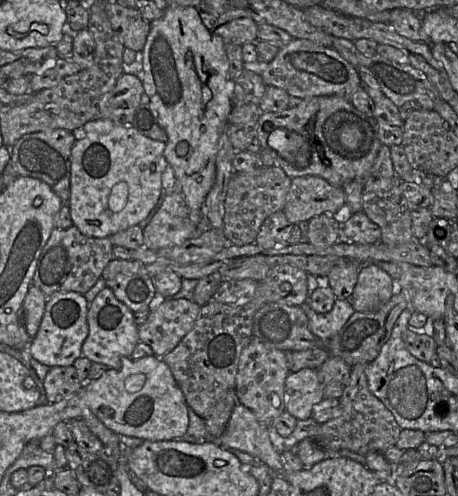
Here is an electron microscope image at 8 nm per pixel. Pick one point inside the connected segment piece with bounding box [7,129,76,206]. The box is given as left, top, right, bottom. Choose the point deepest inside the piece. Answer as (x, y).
(46, 155)

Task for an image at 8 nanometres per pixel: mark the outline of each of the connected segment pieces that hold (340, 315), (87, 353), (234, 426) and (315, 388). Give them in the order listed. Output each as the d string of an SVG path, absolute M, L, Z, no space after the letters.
M335 300L333 308L326 314L315 313L309 304L303 303L301 309L308 320L309 330L321 341L335 336L355 313L350 300Z
M108 287L101 290L89 304L87 324L89 333L82 345L82 356L111 369L120 369L122 357L130 357L135 346L140 342L134 312L120 302Z
M237 404L217 445L250 454L273 471L285 470L270 441L269 429L250 409Z
M304 368L290 373L285 381L285 411L297 420L312 417L313 408L324 397L316 369Z

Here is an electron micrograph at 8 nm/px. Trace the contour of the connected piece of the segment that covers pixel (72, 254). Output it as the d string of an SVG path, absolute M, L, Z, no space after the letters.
M76 226L67 229L54 228L36 263L32 283L48 298L59 292L85 294L101 278L102 272L113 259L110 238L83 235Z

